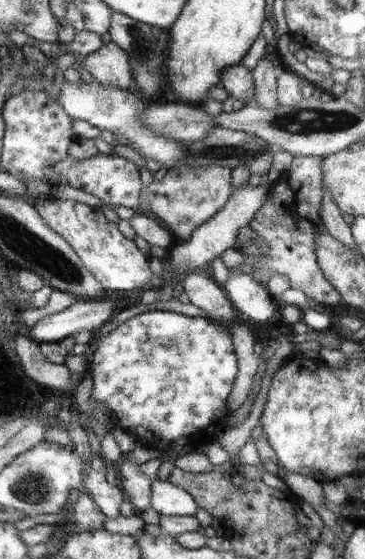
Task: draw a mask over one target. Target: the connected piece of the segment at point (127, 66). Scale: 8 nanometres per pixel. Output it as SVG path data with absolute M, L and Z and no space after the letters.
M114 42L103 43L97 51L86 55L84 67L96 82L119 89L127 90L135 77L133 61L128 53Z

